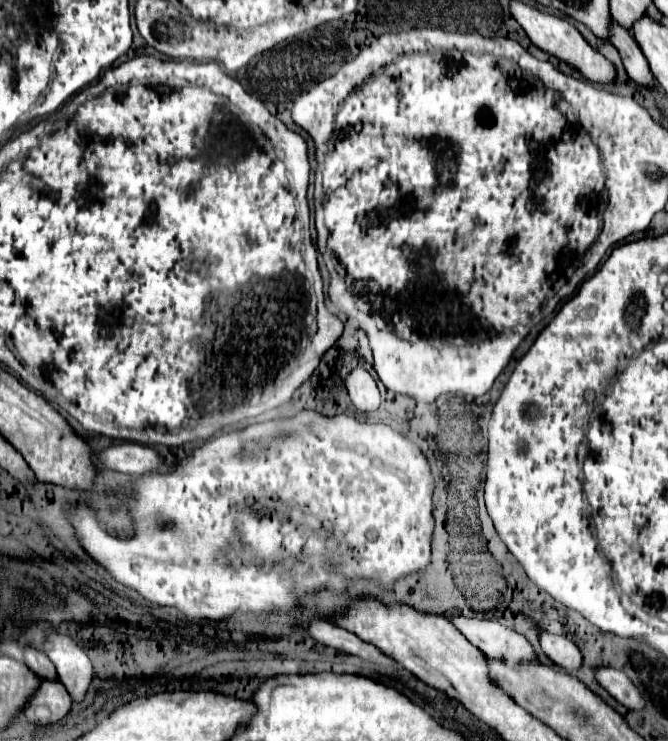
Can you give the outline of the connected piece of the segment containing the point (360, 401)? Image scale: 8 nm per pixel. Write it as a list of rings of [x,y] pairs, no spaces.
[[[353,369],[345,377],[345,387],[349,391],[349,397],[351,397],[353,405],[361,413],[373,413],[379,407],[379,403],[381,403],[379,387],[377,387],[377,383],[375,383],[375,379],[371,377],[369,371]]]

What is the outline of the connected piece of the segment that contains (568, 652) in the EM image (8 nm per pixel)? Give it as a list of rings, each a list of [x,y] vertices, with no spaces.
[[[541,633],[541,645],[543,645],[543,653],[559,667],[579,671],[579,667],[583,665],[583,655],[579,647],[567,637]]]

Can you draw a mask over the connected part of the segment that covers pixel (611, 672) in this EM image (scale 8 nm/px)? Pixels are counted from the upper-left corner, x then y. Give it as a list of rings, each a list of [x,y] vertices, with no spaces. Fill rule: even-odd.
[[[601,667],[595,671],[599,683],[611,693],[611,697],[615,697],[621,705],[625,705],[627,709],[639,711],[647,707],[647,701],[643,699],[641,691],[631,683],[631,679],[617,669],[611,667]]]

